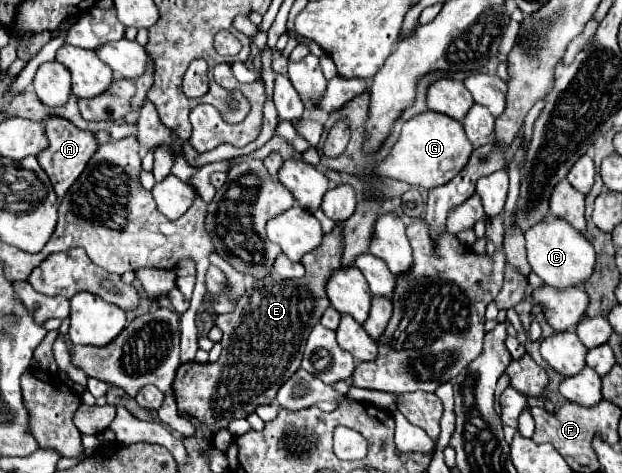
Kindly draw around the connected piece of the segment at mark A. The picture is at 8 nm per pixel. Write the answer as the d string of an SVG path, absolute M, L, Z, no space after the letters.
M52 115L50 119L46 119L44 129L46 129L48 147L46 147L46 151L40 151L36 155L36 159L38 159L40 167L46 171L46 175L50 177L58 199L62 199L62 195L78 179L78 175L84 171L86 163L90 161L90 157L98 149L98 141L96 141L96 137L94 137L92 131L82 131L82 129L74 127L68 119L62 119L62 117L56 117L56 115Z

